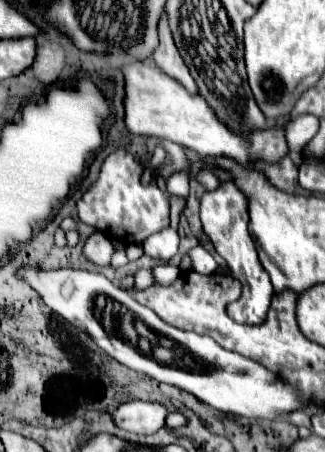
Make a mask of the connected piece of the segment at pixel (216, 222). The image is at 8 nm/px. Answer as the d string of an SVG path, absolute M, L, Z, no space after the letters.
M222 182L222 186L218 190L206 192L202 196L200 220L202 220L204 232L208 234L208 238L214 244L216 252L230 266L232 276L242 282L242 296L240 296L238 302L232 302L228 306L228 316L234 322L240 322L240 324L260 324L260 322L264 322L274 292L272 292L270 278L268 278L266 270L262 268L260 260L258 260L256 246L254 246L254 242L250 238L250 232L248 232L248 220L250 220L248 198L242 194L242 190L236 184Z

